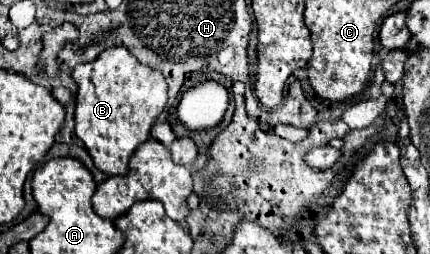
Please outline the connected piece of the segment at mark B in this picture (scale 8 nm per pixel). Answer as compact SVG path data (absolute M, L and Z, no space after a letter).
M121 46L103 50L93 62L77 64L71 70L71 76L77 82L77 138L85 144L97 170L111 176L125 174L129 158L137 146L149 138L151 124L167 104L165 78L157 70L139 64L135 56Z

